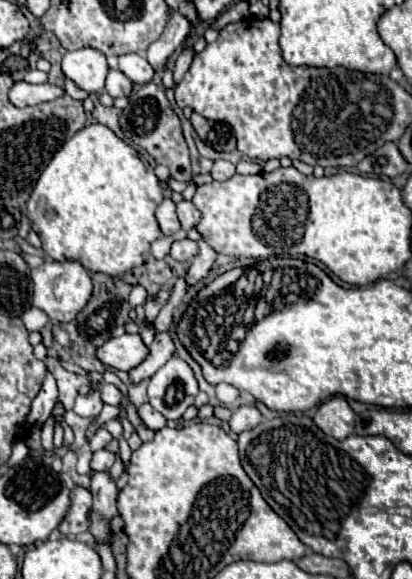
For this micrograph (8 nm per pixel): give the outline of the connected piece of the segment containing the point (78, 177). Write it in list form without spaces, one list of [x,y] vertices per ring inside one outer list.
[[[90,123],[82,127],[62,149],[52,157],[42,171],[26,207],[32,229],[42,241],[42,249],[54,261],[78,261],[88,271],[100,271],[106,275],[122,275],[146,261],[150,245],[162,231],[154,217],[156,207],[162,203],[162,189],[152,167],[146,167],[140,153],[124,143],[112,129]]]

